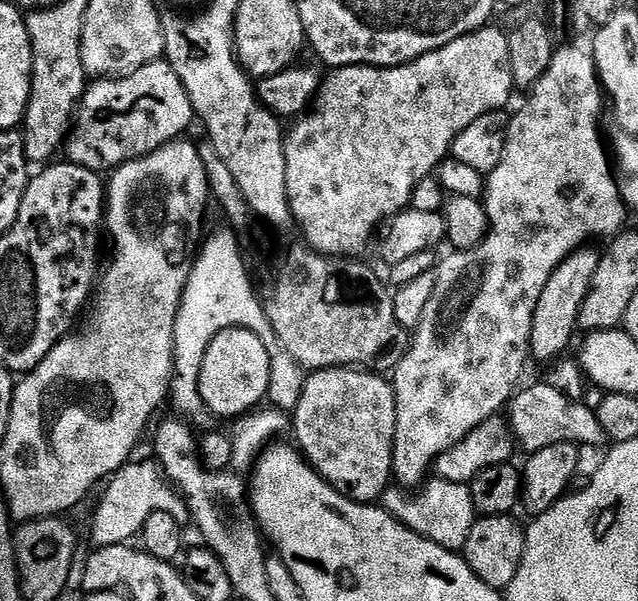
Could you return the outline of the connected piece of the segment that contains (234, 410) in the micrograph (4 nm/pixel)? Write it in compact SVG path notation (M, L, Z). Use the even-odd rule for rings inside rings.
M232 328L220 332L208 344L204 364L200 370L198 391L203 396L205 409L222 418L237 419L248 415L270 392L270 347L253 330Z

